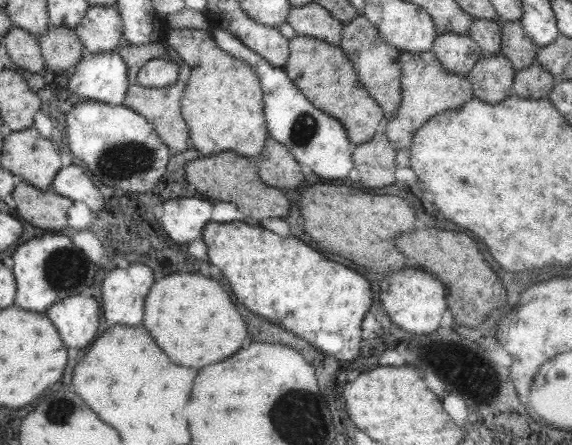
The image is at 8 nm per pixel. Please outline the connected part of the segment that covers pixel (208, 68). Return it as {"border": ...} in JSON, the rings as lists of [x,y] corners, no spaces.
{"border":[[[176,28],[164,31],[168,46],[189,66],[190,76],[180,101],[190,147],[208,157],[232,151],[253,160],[264,147],[267,130],[261,86],[250,65],[219,49],[210,31]]]}

